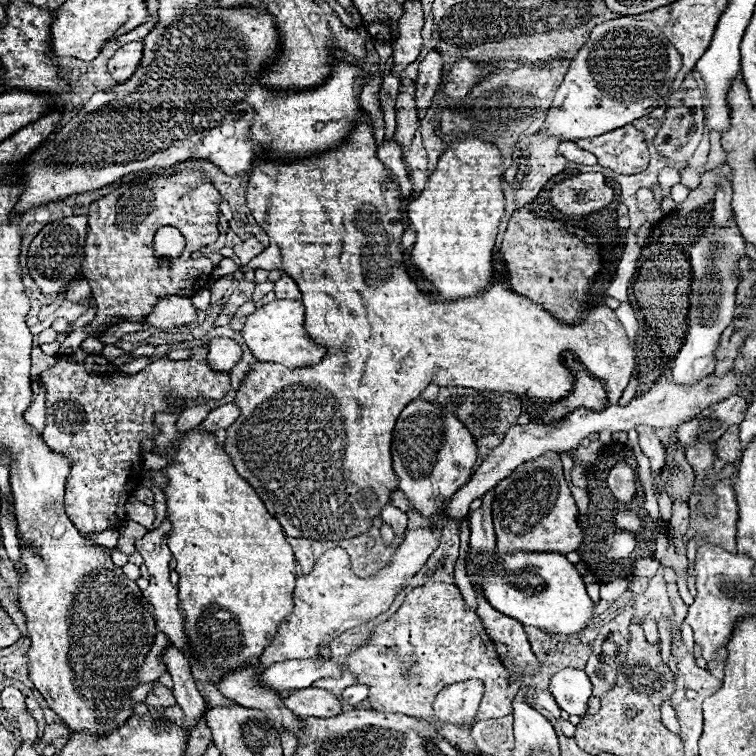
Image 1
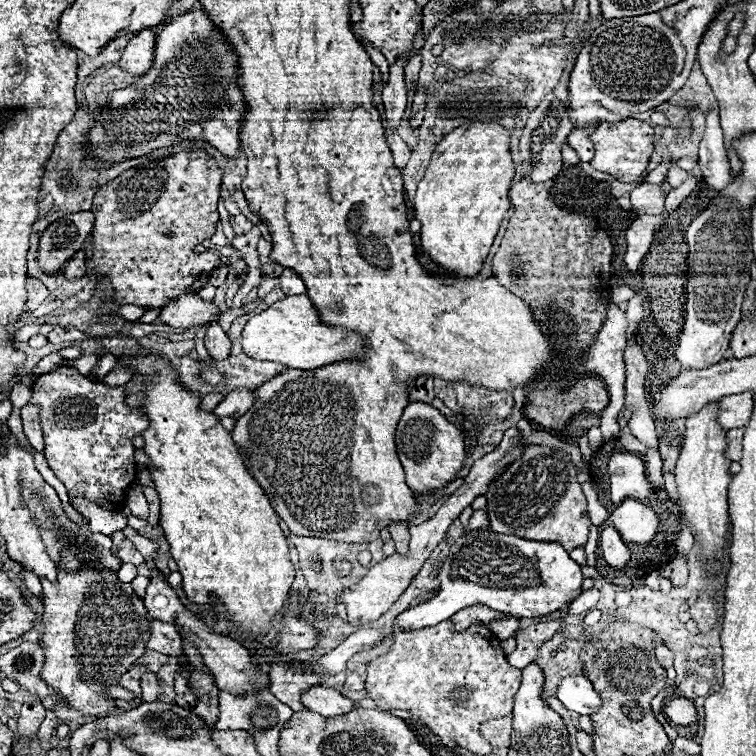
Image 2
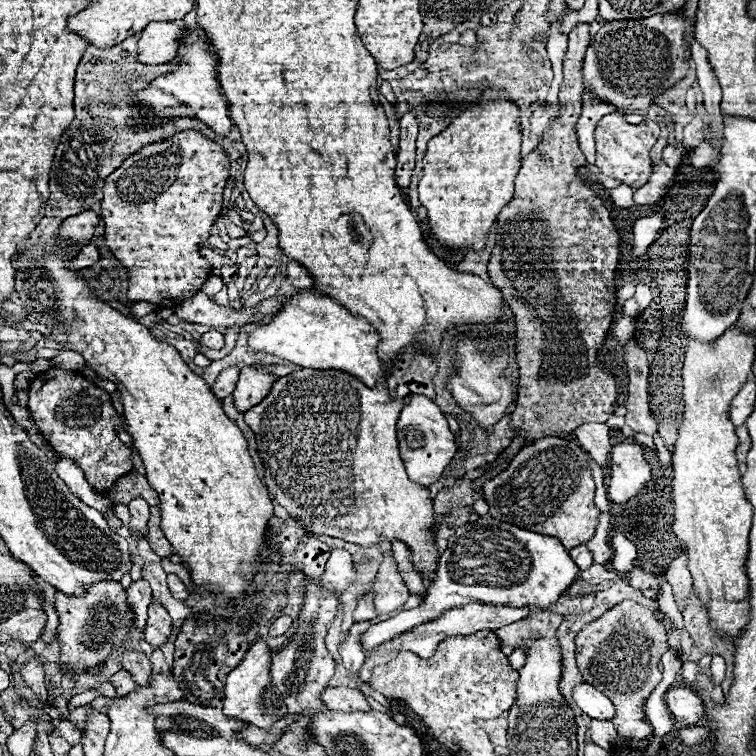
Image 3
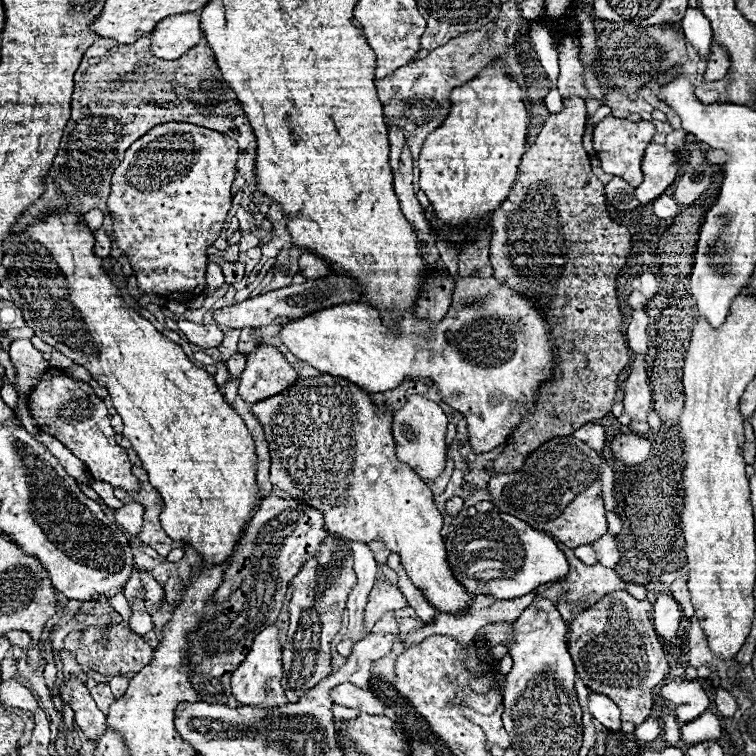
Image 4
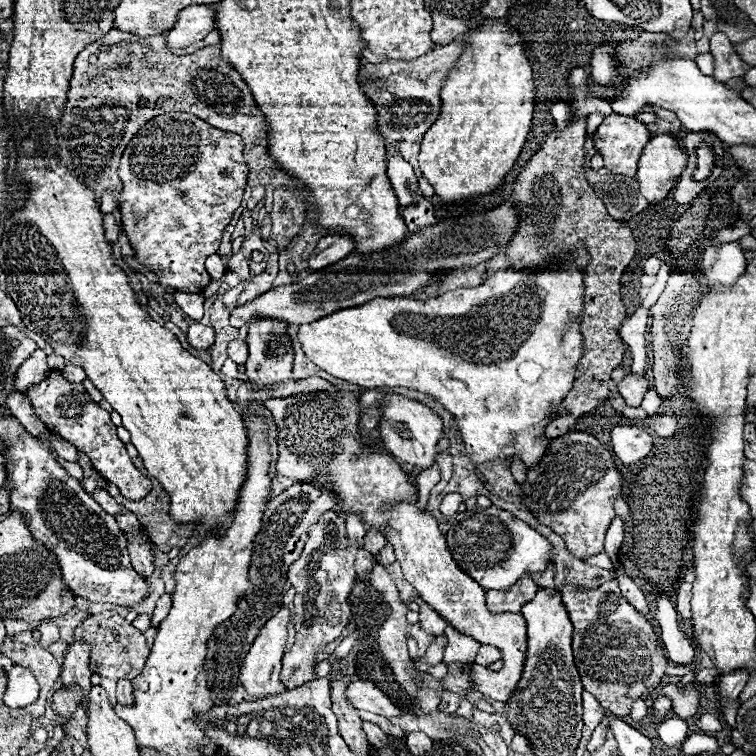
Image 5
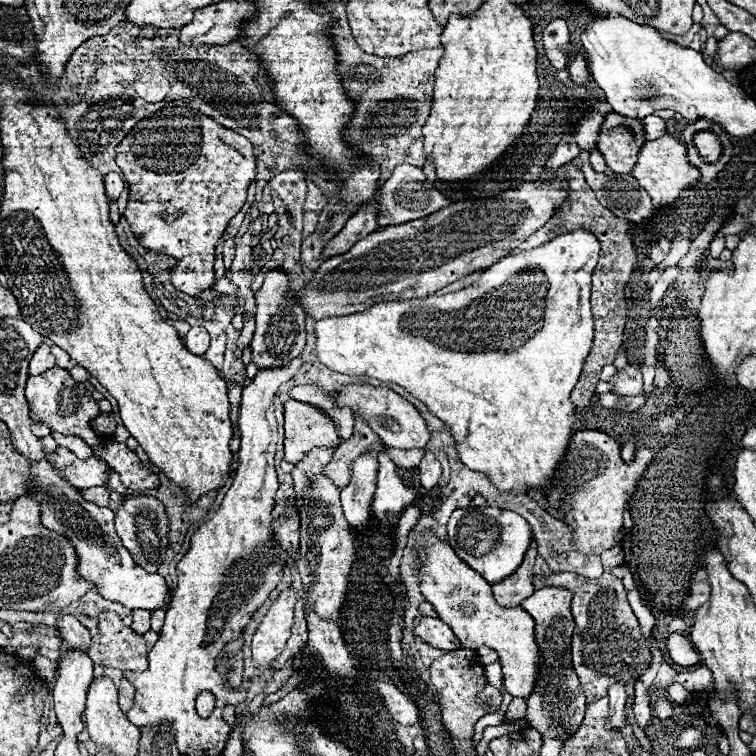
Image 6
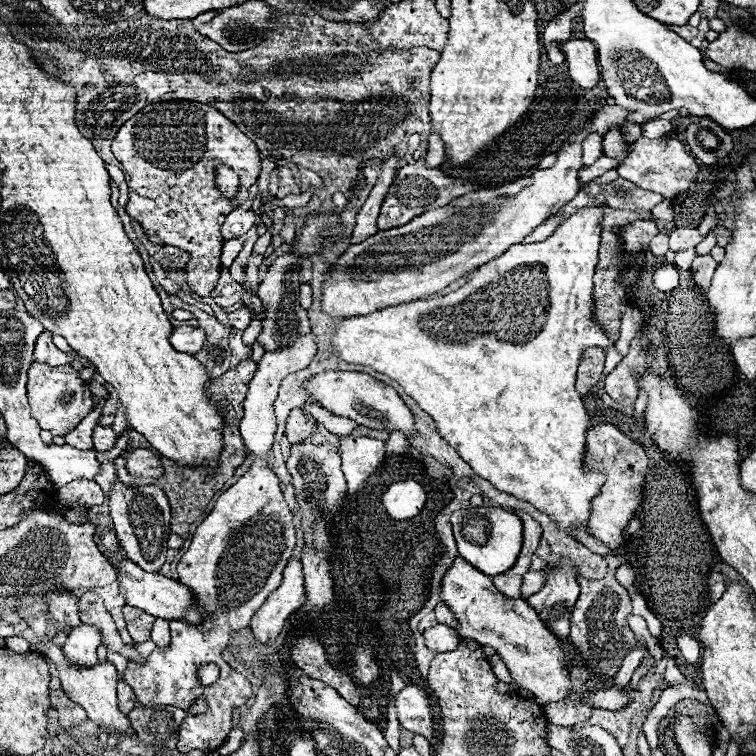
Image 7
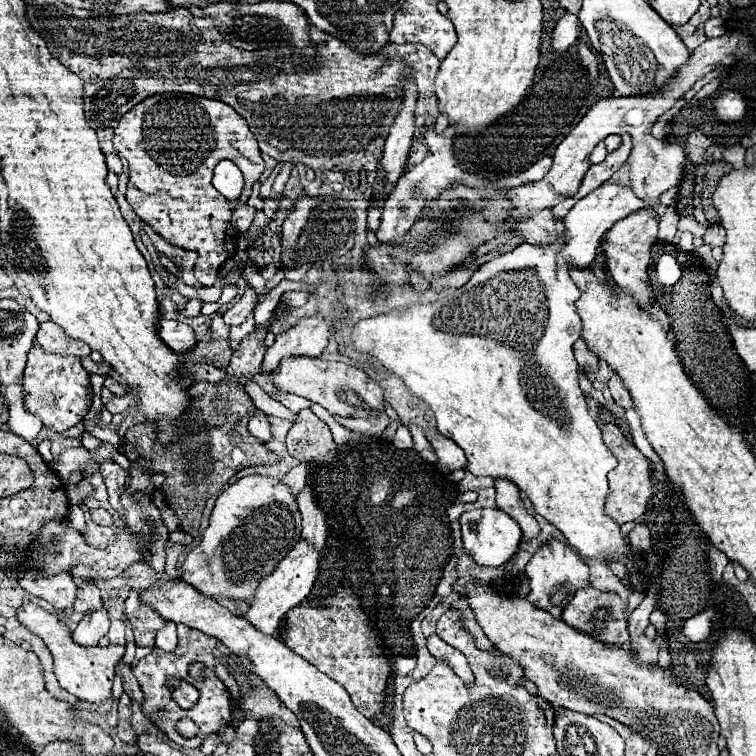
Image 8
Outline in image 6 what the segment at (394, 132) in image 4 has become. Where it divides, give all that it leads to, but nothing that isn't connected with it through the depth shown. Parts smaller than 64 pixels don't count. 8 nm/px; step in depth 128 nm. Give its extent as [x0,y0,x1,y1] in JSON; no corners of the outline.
[378,164,450,226]

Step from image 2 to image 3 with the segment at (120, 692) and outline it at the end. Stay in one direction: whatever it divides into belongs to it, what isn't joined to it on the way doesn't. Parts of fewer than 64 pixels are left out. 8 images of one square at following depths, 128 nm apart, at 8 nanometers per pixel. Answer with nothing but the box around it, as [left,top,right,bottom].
[68,690,104,710]

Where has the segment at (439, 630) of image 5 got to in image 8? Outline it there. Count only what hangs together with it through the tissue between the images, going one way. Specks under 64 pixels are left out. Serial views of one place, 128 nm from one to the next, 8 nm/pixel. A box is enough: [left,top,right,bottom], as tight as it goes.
[426,634,474,686]

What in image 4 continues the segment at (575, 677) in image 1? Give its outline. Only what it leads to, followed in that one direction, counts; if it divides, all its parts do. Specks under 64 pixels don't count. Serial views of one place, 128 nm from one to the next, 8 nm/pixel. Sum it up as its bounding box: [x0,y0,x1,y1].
[588,692,622,734]

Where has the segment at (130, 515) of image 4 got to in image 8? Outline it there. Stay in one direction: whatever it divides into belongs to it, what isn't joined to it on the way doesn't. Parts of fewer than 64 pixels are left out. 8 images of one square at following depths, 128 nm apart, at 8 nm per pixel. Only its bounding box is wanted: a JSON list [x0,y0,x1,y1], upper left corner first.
[66,478,94,506]

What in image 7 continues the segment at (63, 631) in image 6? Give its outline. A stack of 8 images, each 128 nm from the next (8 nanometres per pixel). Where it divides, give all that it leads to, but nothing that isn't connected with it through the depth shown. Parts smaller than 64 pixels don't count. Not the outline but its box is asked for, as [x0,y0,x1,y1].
[48,592,82,630]

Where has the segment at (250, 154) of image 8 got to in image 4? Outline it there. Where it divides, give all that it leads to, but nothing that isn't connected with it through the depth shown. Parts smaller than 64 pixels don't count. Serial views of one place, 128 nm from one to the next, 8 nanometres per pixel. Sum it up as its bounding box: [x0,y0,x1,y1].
[108,122,238,302]

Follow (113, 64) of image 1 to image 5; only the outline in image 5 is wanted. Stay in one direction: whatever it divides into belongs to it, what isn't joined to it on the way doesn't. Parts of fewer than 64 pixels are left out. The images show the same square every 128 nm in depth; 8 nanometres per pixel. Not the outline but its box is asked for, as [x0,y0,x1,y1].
[166,6,220,54]

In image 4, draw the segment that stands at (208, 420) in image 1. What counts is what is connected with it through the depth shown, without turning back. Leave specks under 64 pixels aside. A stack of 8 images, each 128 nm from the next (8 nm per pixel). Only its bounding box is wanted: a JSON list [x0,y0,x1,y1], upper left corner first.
[238,346,298,404]

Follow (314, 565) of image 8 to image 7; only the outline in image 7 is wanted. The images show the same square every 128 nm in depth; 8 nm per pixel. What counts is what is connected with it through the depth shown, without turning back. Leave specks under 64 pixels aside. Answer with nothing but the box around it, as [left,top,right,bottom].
[250,558,306,646]

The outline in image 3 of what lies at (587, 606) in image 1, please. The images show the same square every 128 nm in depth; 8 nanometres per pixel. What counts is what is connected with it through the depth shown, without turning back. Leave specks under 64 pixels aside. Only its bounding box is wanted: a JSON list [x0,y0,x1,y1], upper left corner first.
[360,514,578,650]

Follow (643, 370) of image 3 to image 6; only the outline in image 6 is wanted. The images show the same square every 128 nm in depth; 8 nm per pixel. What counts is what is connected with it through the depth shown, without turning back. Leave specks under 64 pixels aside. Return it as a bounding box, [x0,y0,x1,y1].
[610,366,644,396]

